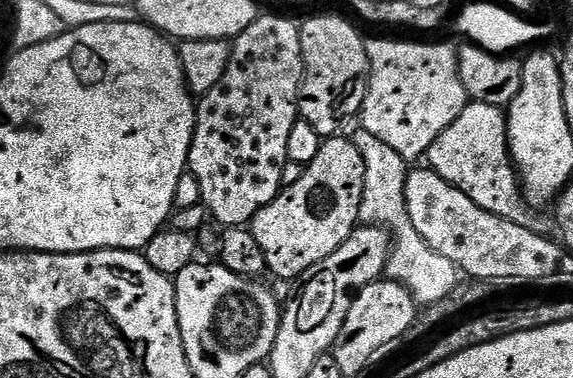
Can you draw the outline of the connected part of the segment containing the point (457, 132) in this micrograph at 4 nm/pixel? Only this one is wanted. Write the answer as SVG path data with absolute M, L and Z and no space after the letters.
M470 101L464 111L452 119L452 127L444 127L444 131L440 131L425 160L429 168L440 175L440 179L452 183L456 191L464 191L464 195L468 195L476 207L484 207L484 211L492 211L492 215L500 215L500 219L508 219L543 235L555 228L551 214L536 210L526 202L518 170L510 155L507 114L503 106Z

